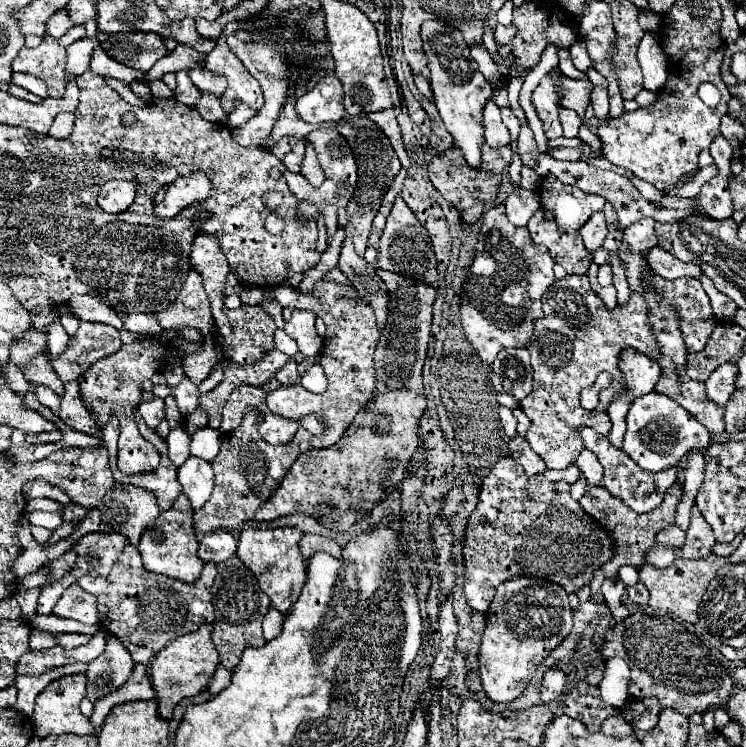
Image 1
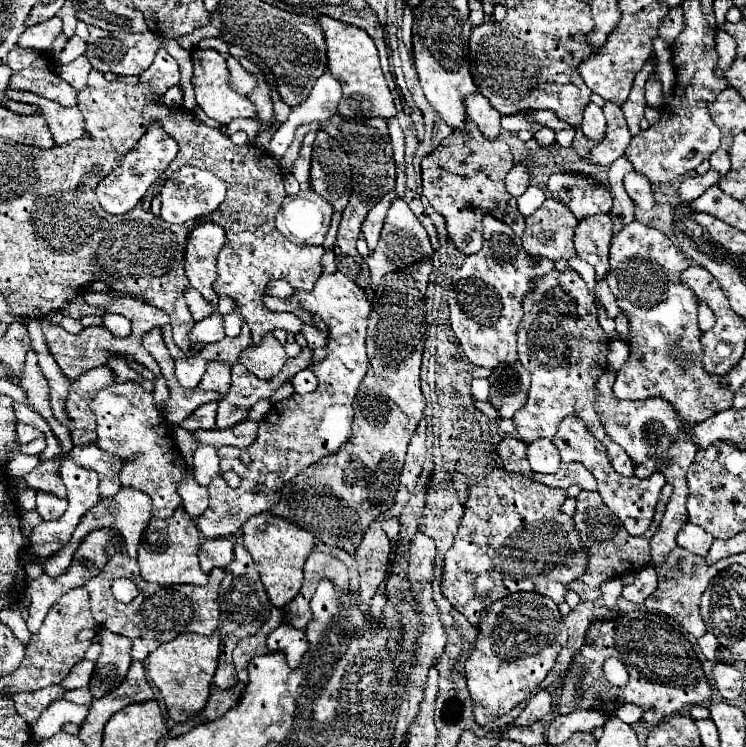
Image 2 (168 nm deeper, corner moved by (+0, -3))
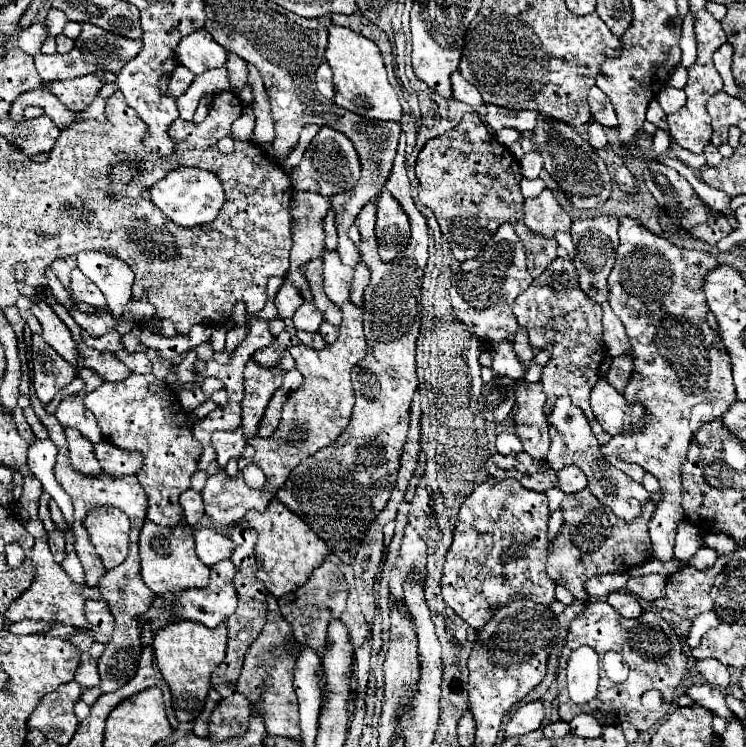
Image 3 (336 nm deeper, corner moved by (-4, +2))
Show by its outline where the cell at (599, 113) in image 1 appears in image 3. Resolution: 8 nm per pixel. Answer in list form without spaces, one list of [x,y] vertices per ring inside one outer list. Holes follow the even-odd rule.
[[[590,123],[590,129],[588,129],[588,141],[594,149],[604,149],[608,145],[608,137],[606,137],[606,131],[602,125],[598,123]]]

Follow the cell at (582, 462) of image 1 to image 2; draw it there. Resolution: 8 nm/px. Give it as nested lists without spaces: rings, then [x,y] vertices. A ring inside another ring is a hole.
[[[580,462],[560,464],[554,474],[536,474],[534,480],[552,488],[568,488],[572,484],[580,484],[582,490],[596,490],[598,486],[590,470],[586,470],[586,466],[580,466]]]

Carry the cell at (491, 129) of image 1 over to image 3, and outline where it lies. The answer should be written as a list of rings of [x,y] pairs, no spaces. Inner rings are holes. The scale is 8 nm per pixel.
[[[454,71],[450,75],[450,81],[452,81],[452,95],[462,101],[462,103],[468,103],[480,117],[486,117],[486,103],[482,101],[478,89],[474,85],[470,85],[458,71]]]

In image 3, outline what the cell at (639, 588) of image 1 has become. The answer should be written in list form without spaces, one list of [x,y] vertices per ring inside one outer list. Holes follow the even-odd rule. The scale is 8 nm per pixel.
[[[630,575],[626,583],[626,591],[644,601],[656,601],[666,593],[666,577],[664,575]]]

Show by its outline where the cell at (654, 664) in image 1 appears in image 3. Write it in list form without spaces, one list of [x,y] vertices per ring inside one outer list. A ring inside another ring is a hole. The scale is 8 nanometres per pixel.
[[[604,601],[584,603],[582,613],[578,617],[574,617],[574,621],[570,623],[570,629],[568,629],[568,635],[564,639],[564,647],[562,647],[562,653],[558,659],[562,661],[562,655],[568,655],[578,647],[588,645],[600,657],[608,651],[616,651],[616,653],[624,655],[626,663],[630,665],[630,673],[624,683],[614,683],[614,681],[608,681],[608,677],[600,677],[598,695],[592,701],[582,703],[582,705],[572,703],[568,693],[560,693],[558,695],[560,719],[570,721],[578,713],[590,713],[596,717],[596,721],[600,725],[618,725],[618,723],[628,721],[638,731],[650,729],[656,719],[654,719],[654,713],[648,713],[642,707],[640,697],[650,689],[658,689],[664,697],[664,703],[668,703],[668,705],[672,703],[672,697],[678,693],[680,681],[686,679],[690,673],[688,665],[686,665],[688,657],[684,653],[684,647],[680,645],[680,643],[684,643],[690,625],[692,625],[690,619],[678,619],[676,623],[672,623],[652,611],[646,611],[638,619],[626,619]]]

